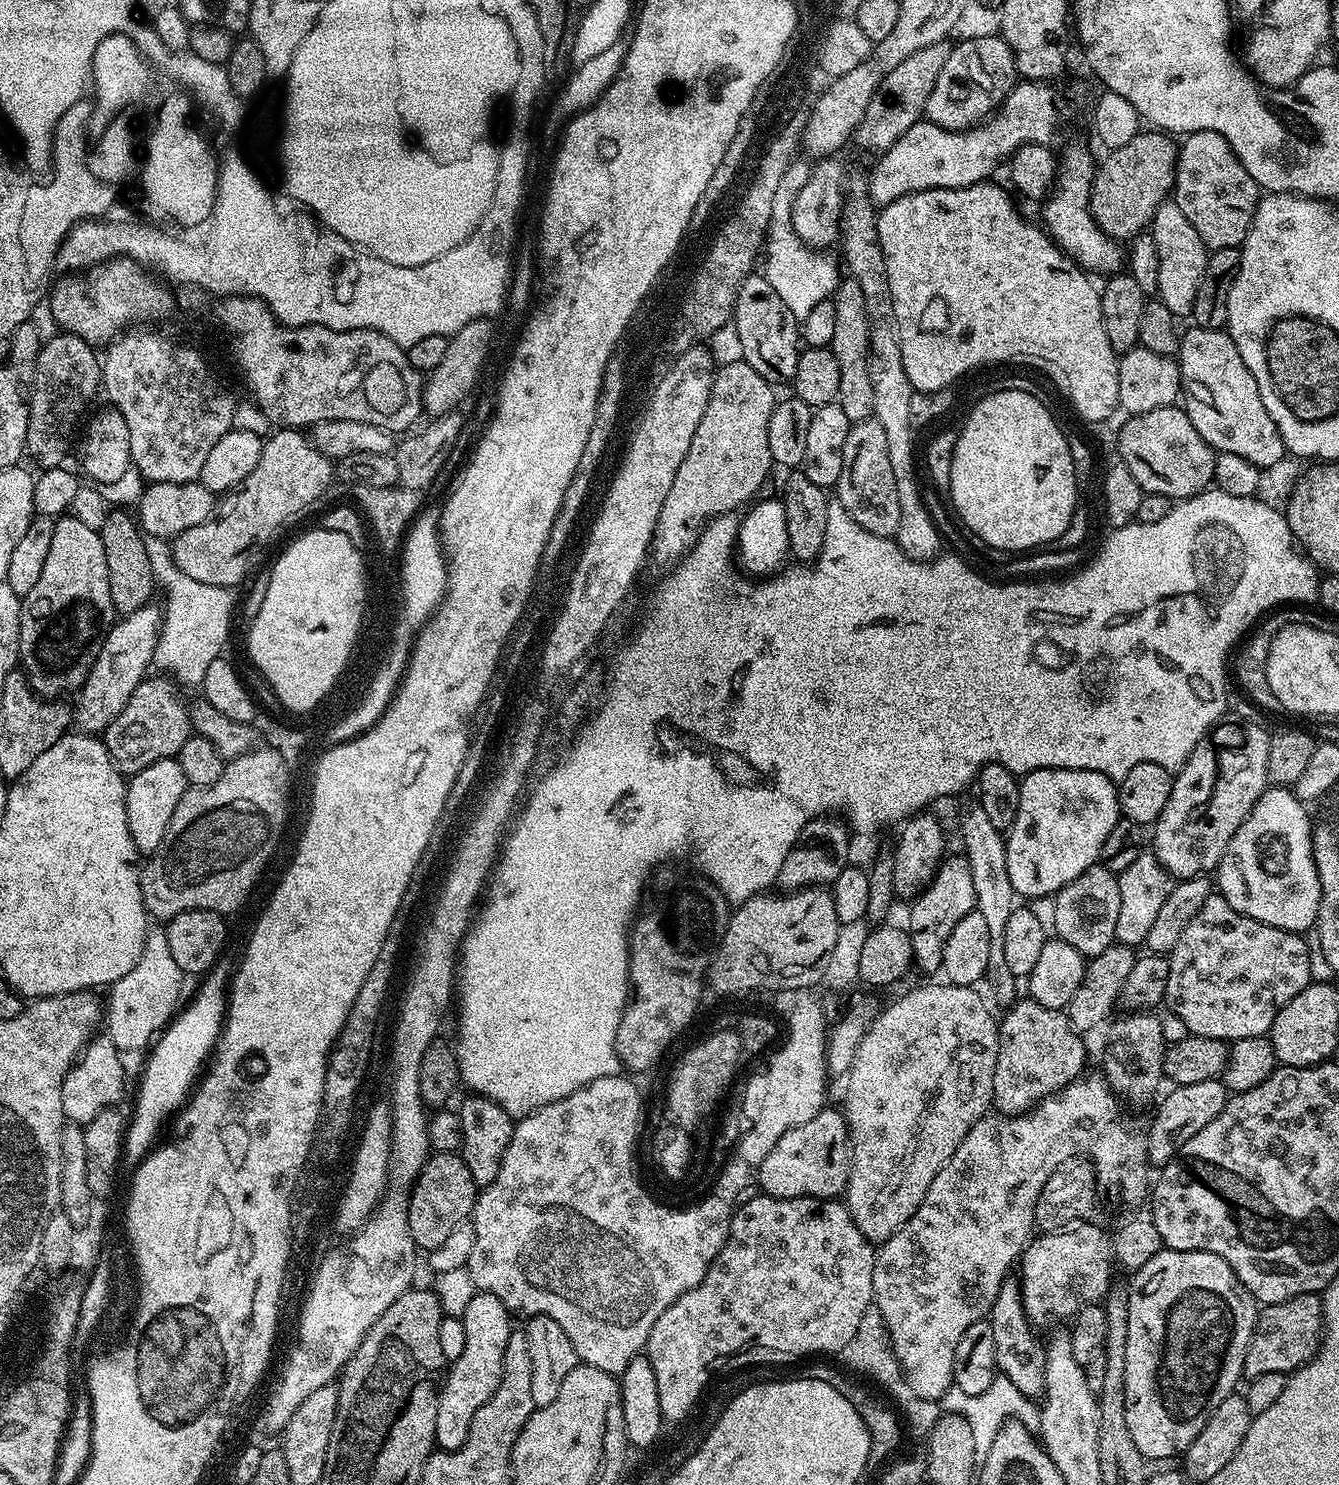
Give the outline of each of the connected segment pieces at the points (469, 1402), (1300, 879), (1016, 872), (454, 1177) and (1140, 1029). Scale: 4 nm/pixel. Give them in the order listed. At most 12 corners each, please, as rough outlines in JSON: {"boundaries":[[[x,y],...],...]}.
{"boundaries":[[[477,1290],[436,1397],[435,1447],[466,1442],[502,1378],[508,1307]],[[1265,788],[1214,869],[1246,918],[1301,934],[1320,883],[1314,820]],[[1094,770],[1020,780],[1007,829],[1017,897],[1055,897],[1120,821]],[[432,1152],[408,1193],[410,1238],[432,1252],[476,1208],[459,1154]],[[1159,1015],[1107,1025],[1102,1075],[1144,1104],[1165,1083]]]}

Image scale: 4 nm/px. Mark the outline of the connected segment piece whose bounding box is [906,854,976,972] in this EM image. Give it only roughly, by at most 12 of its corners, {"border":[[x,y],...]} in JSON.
{"border":[[960,854],[911,901],[915,967],[943,965],[946,938],[976,911],[974,874]]}

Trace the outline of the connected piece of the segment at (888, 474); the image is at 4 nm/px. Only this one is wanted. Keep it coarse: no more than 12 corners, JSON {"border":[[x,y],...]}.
{"border":[[857,420],[842,446],[839,507],[862,530],[898,530],[886,433]]}

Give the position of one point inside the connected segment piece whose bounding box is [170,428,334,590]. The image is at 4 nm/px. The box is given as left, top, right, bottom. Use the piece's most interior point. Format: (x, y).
(291, 474)

